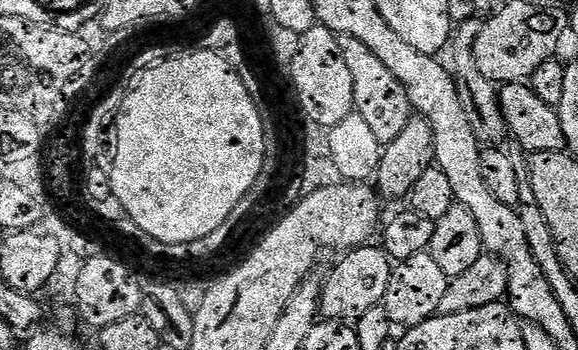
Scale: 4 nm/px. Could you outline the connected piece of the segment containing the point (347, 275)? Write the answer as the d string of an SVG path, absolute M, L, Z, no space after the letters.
M365 243L351 251L332 269L332 274L322 281L320 290L320 317L330 321L355 322L366 315L371 308L379 306L386 295L386 287L390 287L394 262L383 248Z

